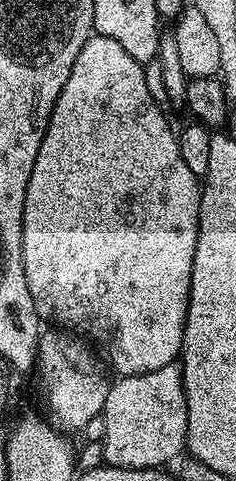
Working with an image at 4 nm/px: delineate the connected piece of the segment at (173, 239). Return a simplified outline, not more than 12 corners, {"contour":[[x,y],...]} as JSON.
{"contour":[[112,37],[24,197],[39,320],[179,358],[199,176]]}

